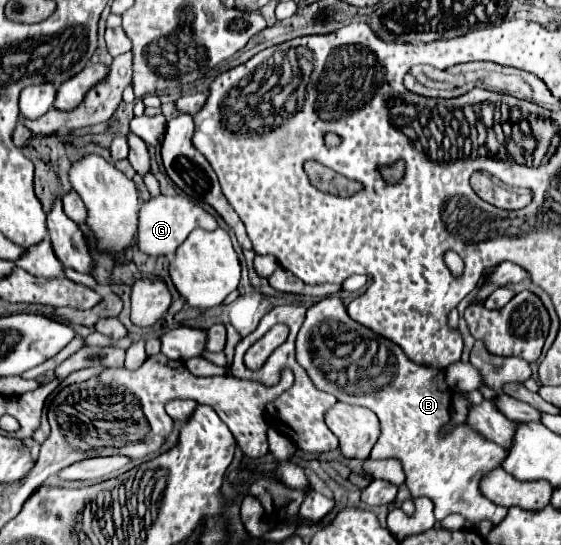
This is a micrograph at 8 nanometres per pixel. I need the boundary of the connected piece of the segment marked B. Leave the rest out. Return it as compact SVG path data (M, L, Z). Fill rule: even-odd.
M329 296L307 310L305 322L297 334L297 362L307 370L319 390L333 394L339 402L359 404L377 414L381 434L371 456L399 458L411 496L431 498L437 520L457 512L473 526L483 520L499 524L505 518L507 508L485 498L479 482L495 470L495 466L505 462L505 448L473 434L465 424L459 424L447 436L439 436L439 428L449 422L451 404L451 390L445 384L445 372L411 362L395 342L353 322L345 304L341 304L339 296ZM345 342L351 342L351 356L337 360L335 350ZM345 362L351 364L351 372L347 372L347 368L339 372L339 364L343 366Z

